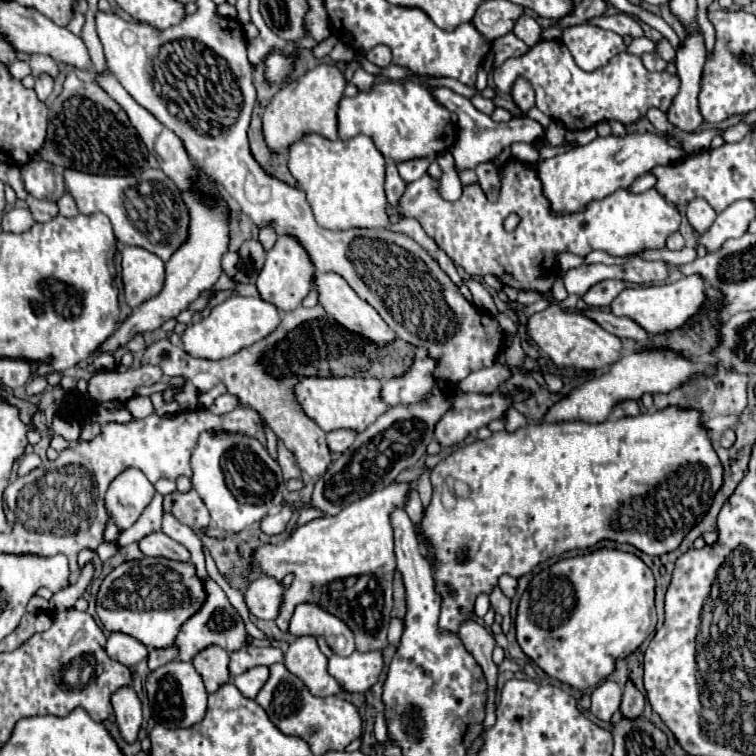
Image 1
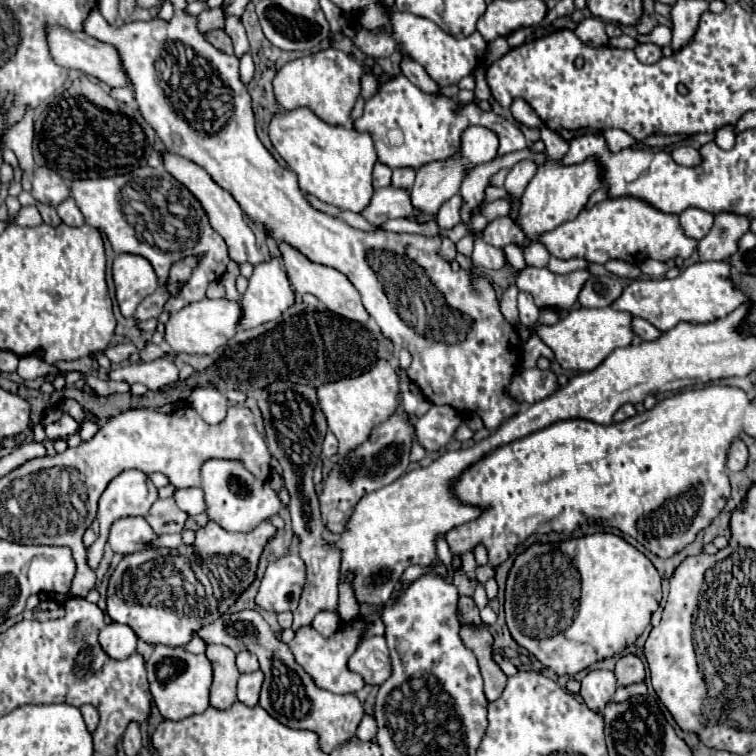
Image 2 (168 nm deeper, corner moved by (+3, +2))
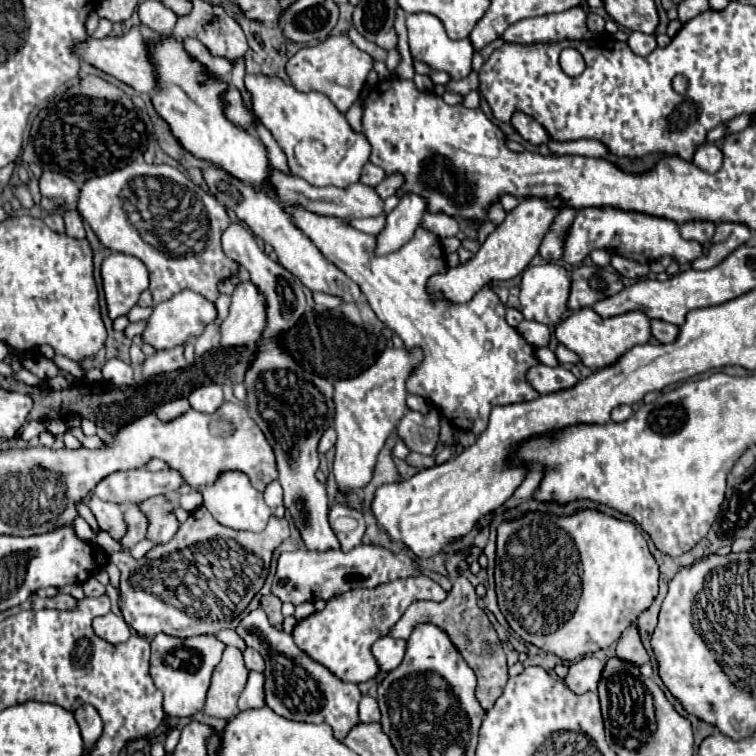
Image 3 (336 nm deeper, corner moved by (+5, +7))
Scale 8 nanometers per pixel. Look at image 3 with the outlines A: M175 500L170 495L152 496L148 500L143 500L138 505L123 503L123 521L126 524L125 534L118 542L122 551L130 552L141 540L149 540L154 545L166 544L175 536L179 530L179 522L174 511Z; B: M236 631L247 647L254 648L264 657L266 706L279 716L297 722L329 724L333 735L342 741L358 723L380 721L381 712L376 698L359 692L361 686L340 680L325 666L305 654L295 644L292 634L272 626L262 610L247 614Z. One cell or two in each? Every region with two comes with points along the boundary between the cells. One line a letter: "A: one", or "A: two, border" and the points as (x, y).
A: two, border (138, 505), (138, 509), (146, 520), (144, 538)
B: two, border (363, 692), (357, 707), (360, 722)

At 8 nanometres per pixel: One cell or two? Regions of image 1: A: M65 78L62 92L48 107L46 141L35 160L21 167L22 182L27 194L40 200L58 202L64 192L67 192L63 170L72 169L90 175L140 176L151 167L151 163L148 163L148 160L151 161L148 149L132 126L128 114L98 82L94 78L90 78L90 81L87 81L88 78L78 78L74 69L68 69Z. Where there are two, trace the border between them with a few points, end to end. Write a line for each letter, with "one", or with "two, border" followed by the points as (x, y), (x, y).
A: two, border (35, 160), (45, 159), (62, 170)

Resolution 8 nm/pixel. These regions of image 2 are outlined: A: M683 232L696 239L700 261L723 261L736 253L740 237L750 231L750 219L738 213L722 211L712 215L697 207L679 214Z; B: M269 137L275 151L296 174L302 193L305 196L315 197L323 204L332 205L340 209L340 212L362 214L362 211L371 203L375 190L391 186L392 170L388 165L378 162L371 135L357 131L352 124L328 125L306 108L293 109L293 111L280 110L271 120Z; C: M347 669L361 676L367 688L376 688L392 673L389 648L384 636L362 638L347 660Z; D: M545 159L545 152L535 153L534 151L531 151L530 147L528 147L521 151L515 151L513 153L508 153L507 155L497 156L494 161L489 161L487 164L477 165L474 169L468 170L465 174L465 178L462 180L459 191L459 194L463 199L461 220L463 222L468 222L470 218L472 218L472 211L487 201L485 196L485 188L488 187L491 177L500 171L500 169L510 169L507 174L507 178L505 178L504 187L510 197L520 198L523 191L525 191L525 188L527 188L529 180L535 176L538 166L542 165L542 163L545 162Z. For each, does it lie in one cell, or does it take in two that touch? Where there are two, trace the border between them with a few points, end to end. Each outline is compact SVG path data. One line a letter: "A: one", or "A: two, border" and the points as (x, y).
A: two, border (714, 215), (710, 229), (698, 242)
B: two, border (377, 161), (372, 169), (372, 185), (376, 189)
C: one
D: two, border (537, 166), (530, 158), (524, 158), (519, 160), (510, 170)

